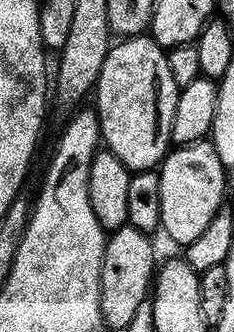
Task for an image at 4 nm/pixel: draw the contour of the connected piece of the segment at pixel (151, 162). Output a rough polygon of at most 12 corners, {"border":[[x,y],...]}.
{"border":[[150,35],[116,40],[93,108],[132,174],[169,152],[181,87]]}

